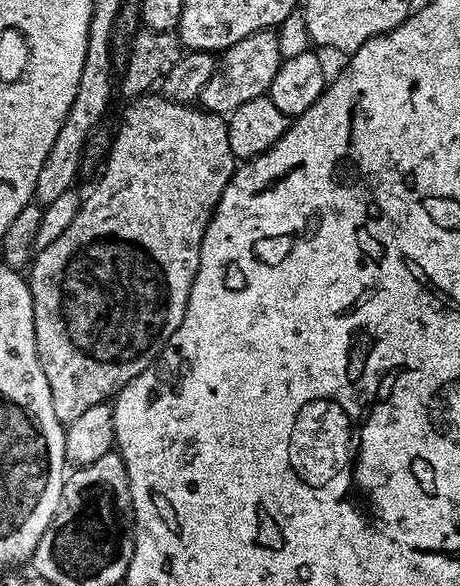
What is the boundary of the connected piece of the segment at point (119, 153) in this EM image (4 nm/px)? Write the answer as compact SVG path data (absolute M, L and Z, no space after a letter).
M161 95L136 97L127 105L130 106L122 113L118 134L115 135L114 142L109 142L108 156L104 161L106 170L103 171L102 178L95 183L94 190L90 194L85 194L76 219L68 223L64 235L60 235L56 243L37 250L28 269L36 331L36 351L40 359L40 367L44 367L44 375L48 378L48 387L52 387L52 408L56 411L56 419L60 419L63 426L70 425L72 419L84 415L88 407L109 402L119 389L132 379L136 379L140 371L144 371L154 362L158 353L176 331L176 327L180 327L184 319L184 311L188 307L188 295L192 291L192 283L200 267L200 247L204 239L204 231L212 219L215 207L220 203L220 195L224 187L228 187L236 168L232 147L228 147L227 118L223 114L210 113L194 103L170 101Z

